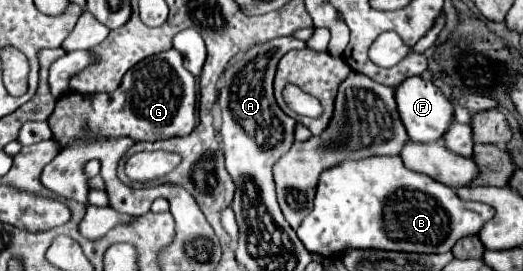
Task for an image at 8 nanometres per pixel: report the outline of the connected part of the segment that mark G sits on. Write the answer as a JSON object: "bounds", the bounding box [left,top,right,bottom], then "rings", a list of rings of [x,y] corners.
{"bounds":[48,48,196,152],"rings":[[[174,48],[148,56],[132,66],[122,84],[110,94],[80,94],[68,90],[56,102],[48,124],[58,152],[78,140],[90,142],[98,138],[134,138],[134,140],[168,140],[180,138],[194,130],[196,110],[196,78],[184,68],[182,54]]]}

